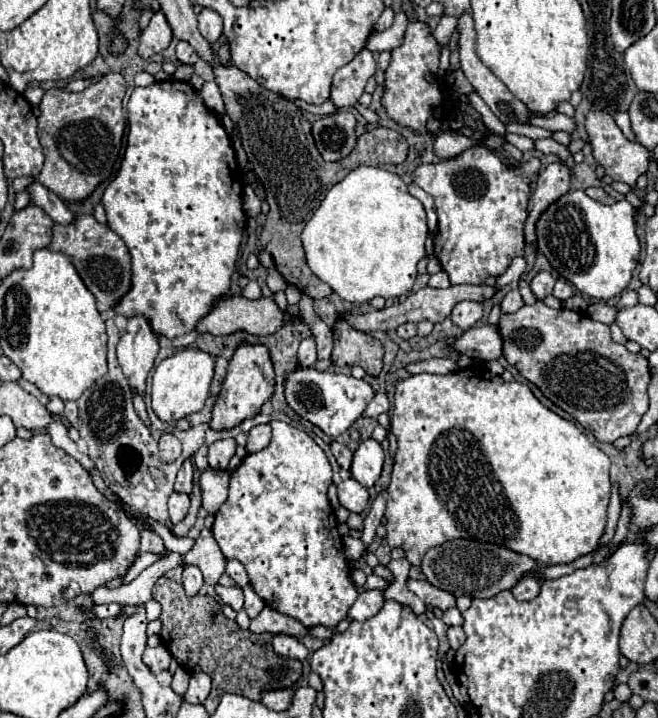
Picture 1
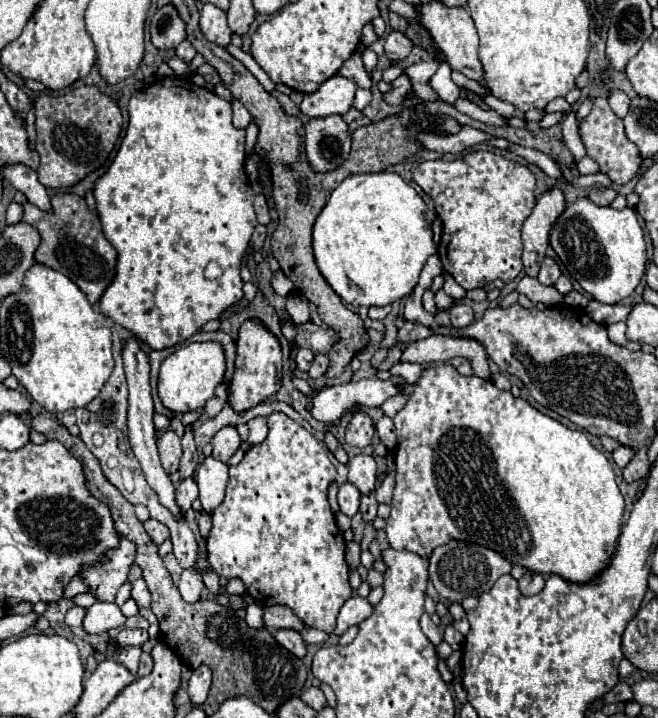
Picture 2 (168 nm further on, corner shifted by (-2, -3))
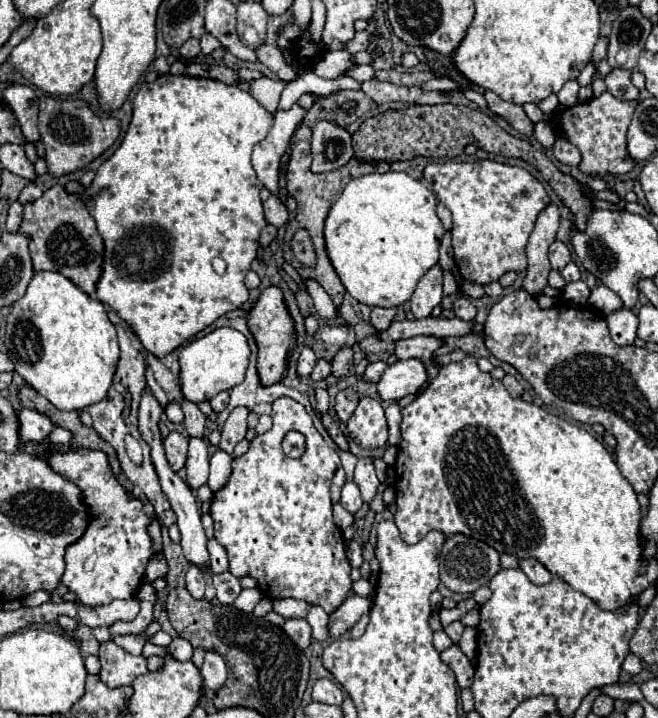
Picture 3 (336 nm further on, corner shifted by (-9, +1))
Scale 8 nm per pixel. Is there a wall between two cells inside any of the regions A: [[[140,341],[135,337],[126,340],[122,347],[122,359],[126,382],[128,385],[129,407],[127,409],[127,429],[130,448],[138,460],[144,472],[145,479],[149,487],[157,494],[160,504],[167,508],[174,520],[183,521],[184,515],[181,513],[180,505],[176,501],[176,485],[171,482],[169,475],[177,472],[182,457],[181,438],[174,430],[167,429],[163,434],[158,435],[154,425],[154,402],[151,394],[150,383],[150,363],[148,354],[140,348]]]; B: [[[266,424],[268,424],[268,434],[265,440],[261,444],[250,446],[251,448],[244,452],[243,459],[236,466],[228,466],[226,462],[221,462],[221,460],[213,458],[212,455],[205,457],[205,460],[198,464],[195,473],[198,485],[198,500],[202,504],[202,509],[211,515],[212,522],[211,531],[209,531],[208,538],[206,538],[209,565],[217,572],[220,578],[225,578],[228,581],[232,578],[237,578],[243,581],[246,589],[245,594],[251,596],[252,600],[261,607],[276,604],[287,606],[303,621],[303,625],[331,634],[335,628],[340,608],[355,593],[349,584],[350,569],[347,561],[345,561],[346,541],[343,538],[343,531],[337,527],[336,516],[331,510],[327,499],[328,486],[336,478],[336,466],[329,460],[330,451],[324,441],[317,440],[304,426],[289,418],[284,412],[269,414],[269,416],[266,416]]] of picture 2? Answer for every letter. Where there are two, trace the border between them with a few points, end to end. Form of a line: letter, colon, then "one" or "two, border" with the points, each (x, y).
A: two, border (158, 435), (155, 438), (157, 452), (160, 463), (168, 475)
B: two, border (229, 466), (223, 498), (210, 514)

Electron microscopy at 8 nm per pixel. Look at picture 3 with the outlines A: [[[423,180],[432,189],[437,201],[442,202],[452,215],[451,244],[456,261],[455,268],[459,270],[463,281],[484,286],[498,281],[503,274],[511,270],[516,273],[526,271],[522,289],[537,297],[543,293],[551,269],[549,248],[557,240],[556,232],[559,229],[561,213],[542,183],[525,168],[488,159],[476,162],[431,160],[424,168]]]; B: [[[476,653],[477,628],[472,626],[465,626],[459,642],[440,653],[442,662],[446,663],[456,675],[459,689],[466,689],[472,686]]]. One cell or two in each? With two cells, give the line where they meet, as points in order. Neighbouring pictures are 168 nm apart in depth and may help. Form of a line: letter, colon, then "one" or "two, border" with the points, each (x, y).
A: two, border (551, 201), (539, 212), (528, 236), (524, 250), (526, 257), (525, 270)
B: two, border (457, 644), (465, 655), (474, 665)

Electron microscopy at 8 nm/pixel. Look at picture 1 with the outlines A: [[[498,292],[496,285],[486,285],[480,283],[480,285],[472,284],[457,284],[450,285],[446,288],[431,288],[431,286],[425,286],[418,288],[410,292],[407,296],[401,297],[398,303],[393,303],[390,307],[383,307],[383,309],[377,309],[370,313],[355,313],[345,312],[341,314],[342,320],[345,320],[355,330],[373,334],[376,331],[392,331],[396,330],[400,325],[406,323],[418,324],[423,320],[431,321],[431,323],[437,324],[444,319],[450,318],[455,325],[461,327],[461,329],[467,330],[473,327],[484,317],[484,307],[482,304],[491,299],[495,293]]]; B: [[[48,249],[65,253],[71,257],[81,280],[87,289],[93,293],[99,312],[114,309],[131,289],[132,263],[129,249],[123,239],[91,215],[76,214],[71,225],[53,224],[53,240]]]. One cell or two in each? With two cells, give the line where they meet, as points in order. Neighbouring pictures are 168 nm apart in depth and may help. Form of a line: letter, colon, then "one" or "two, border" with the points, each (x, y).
A: two, border (481, 304), (473, 300), (461, 300), (451, 310), (450, 317)
B: one

